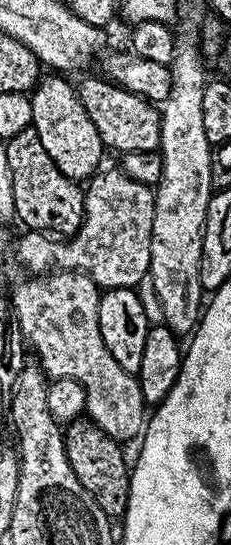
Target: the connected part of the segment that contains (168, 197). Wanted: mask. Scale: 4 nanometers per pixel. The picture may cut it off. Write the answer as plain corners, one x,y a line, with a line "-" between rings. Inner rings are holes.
196,18
183,20
180,21
181,32
179,28
175,36
177,45
173,60
168,64
173,72
171,94
160,109
162,176
155,185
151,260
147,273
162,308
162,321
178,338
196,332
201,322
203,301
207,296
206,289
201,287
203,230
207,206
215,191
211,170
213,148
207,130
203,130
203,90
207,83
205,68
201,65
203,52
198,45
198,49
193,45
197,40

